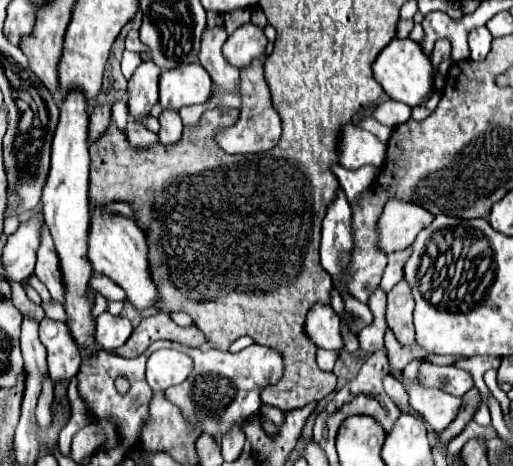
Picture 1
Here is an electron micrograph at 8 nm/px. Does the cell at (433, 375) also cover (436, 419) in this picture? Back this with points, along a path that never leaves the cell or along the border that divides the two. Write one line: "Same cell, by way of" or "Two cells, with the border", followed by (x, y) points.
Two cells, with the border (417, 381), (426, 388), (439, 388), (440, 390), (443, 390), (445, 393), (461, 397)

